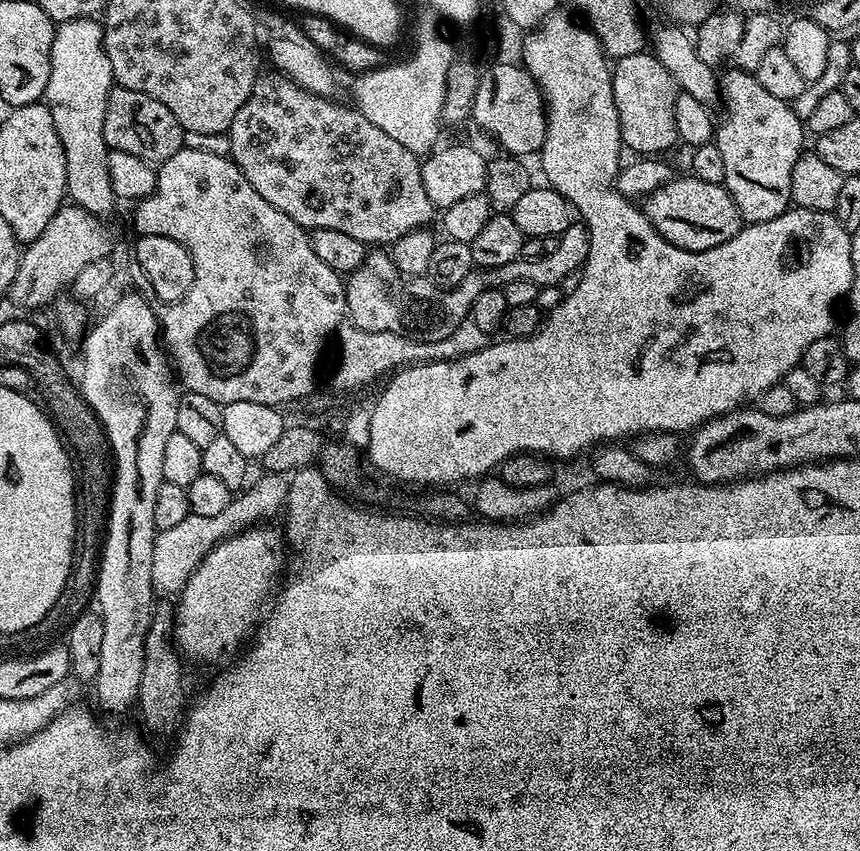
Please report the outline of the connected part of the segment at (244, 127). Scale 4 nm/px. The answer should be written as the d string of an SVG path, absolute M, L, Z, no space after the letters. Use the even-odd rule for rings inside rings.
M276 70L270 72L269 76L260 74L257 77L253 90L250 91L250 98L246 98L242 110L238 110L238 114L234 114L234 122L226 133L232 147L230 158L240 167L242 174L250 182L250 186L254 186L254 190L258 190L258 194L262 194L262 198L266 198L266 202L270 202L270 206L274 206L278 210L282 210L282 214L294 218L294 222L301 224L305 230L314 228L342 230L342 234L350 234L350 238L358 238L358 242L362 242L365 246L391 246L396 240L410 234L411 231L431 225L434 209L430 198L426 198L426 188L422 186L421 161L414 153L406 150L406 146L394 142L394 138L390 138L390 134L378 130L378 126L374 126L374 122L370 122L370 118L363 116L359 108L355 106L347 108L344 104L335 104L335 99L308 92L290 77Z

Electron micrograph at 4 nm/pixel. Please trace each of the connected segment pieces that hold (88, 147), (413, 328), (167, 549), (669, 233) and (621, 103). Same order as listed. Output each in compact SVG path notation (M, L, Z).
M88 17L67 20L66 23L57 25L55 29L55 38L51 44L50 78L47 79L43 99L51 112L55 130L58 131L59 140L66 154L67 195L73 203L87 212L108 218L114 206L117 207L118 201L110 183L108 158L110 149L105 142L106 102L114 87L114 78L113 67L110 66L109 56L104 50L103 25L97 19Z
M384 250L367 253L358 270L347 273L344 293L348 303L347 319L364 331L393 332L409 340L434 343L445 339L469 319L474 298L489 287L485 273L474 270L457 288L437 288L431 280L421 276L411 278L400 272L391 255Z
M267 473L262 476L257 488L249 487L240 494L245 496L237 495L230 502L230 506L222 510L222 514L202 518L202 514L192 512L183 522L177 522L171 530L156 533L152 559L152 586L157 593L178 594L186 586L190 574L194 574L194 570L204 561L206 554L214 550L216 544L237 536L245 528L257 525L262 516L272 516L276 511L279 513L287 505L289 477L282 473Z
M677 175L666 186L654 190L643 201L644 213L650 218L654 230L674 246L691 252L710 250L722 246L740 233L740 211L732 195L723 184L702 182L697 176Z
M651 51L619 57L611 65L614 106L620 119L620 138L625 149L644 158L664 154L667 148L677 147L674 126L674 102L678 95L676 81L670 78L666 66Z

